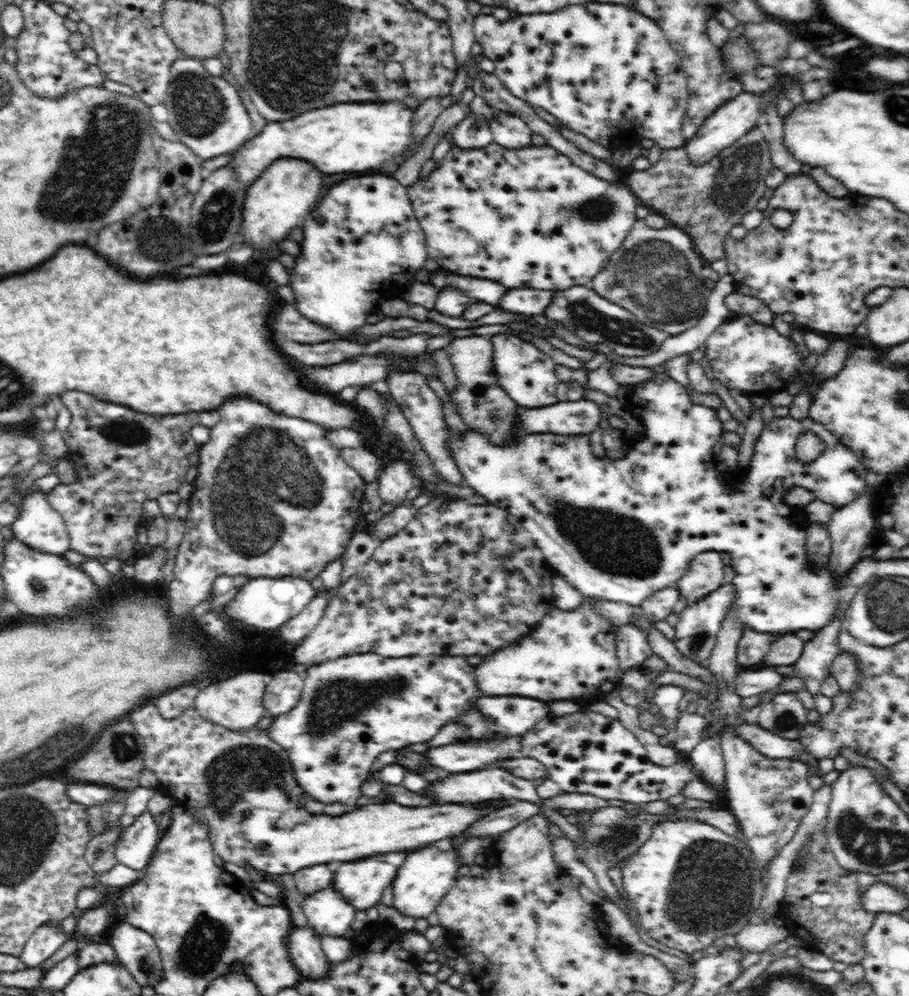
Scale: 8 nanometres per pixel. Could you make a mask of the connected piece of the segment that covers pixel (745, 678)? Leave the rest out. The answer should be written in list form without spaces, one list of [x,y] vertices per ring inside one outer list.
[[[763,665],[754,669],[741,669],[735,679],[735,688],[740,697],[748,698],[772,692],[786,679],[776,667]]]

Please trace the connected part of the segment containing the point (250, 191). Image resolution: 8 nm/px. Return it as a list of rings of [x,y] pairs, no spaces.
[[[280,157],[247,188],[242,223],[242,241],[254,250],[272,250],[274,244],[286,240],[292,228],[300,227],[308,212],[316,208],[322,192],[324,173],[306,159]]]

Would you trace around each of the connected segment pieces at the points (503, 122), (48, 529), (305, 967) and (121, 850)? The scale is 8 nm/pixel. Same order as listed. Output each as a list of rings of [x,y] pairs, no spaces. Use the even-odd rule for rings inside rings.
[[[502,111],[489,122],[493,139],[508,149],[531,144],[533,130],[520,117]]]
[[[42,491],[28,493],[19,504],[19,515],[11,524],[15,536],[26,545],[44,553],[52,553],[63,556],[64,552],[71,548],[69,534],[62,515],[46,499]]]
[[[292,924],[287,945],[291,962],[303,978],[318,980],[329,975],[330,964],[322,951],[320,937],[310,926]]]
[[[146,809],[116,842],[117,862],[143,872],[162,837],[158,818]]]

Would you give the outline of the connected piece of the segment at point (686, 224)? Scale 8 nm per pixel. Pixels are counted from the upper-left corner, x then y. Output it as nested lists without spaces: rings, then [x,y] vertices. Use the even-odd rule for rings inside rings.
[[[754,127],[740,140],[721,150],[713,159],[701,165],[694,165],[688,157],[686,147],[662,149],[660,158],[651,163],[646,170],[634,170],[628,176],[626,184],[636,198],[647,206],[651,212],[658,213],[670,221],[670,224],[687,233],[695,245],[695,249],[706,262],[711,265],[718,259],[725,259],[724,242],[730,236],[735,224],[742,223],[742,216],[750,210],[756,210],[756,205],[764,196],[766,190],[765,178],[773,168],[770,145],[762,131]]]

